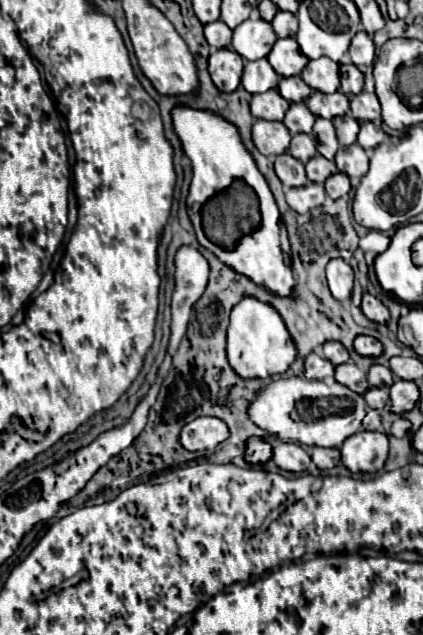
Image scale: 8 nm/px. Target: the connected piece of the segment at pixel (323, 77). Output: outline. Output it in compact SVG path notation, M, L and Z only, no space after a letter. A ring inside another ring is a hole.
M320 57L306 65L302 79L306 81L306 85L320 93L336 93L340 87L340 65L330 61L328 57Z

